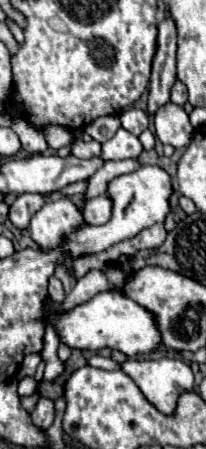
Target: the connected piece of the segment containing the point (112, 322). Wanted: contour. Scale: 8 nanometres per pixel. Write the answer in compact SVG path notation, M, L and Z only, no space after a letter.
M118 290L100 292L92 296L92 300L78 304L70 310L60 310L60 306L50 298L44 300L44 304L48 308L44 310L40 320L44 324L52 324L60 336L60 342L72 350L76 348L76 350L96 352L102 348L110 348L110 350L120 350L128 358L132 358L136 354L148 354L156 350L160 344L160 332L154 324L154 316L142 306L138 306L134 300L122 296Z

